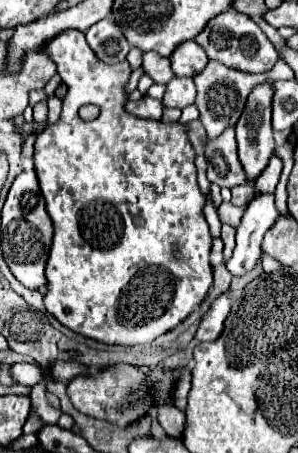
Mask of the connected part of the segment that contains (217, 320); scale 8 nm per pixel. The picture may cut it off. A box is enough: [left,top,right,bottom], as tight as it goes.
[196,293,230,341]

